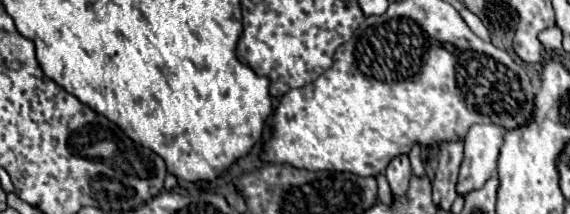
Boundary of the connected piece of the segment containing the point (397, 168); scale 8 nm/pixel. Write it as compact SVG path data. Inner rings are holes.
M398 155L390 161L390 165L386 167L386 179L390 183L392 193L396 195L404 195L408 189L408 181L410 181L412 169L410 169L410 161L408 155Z

